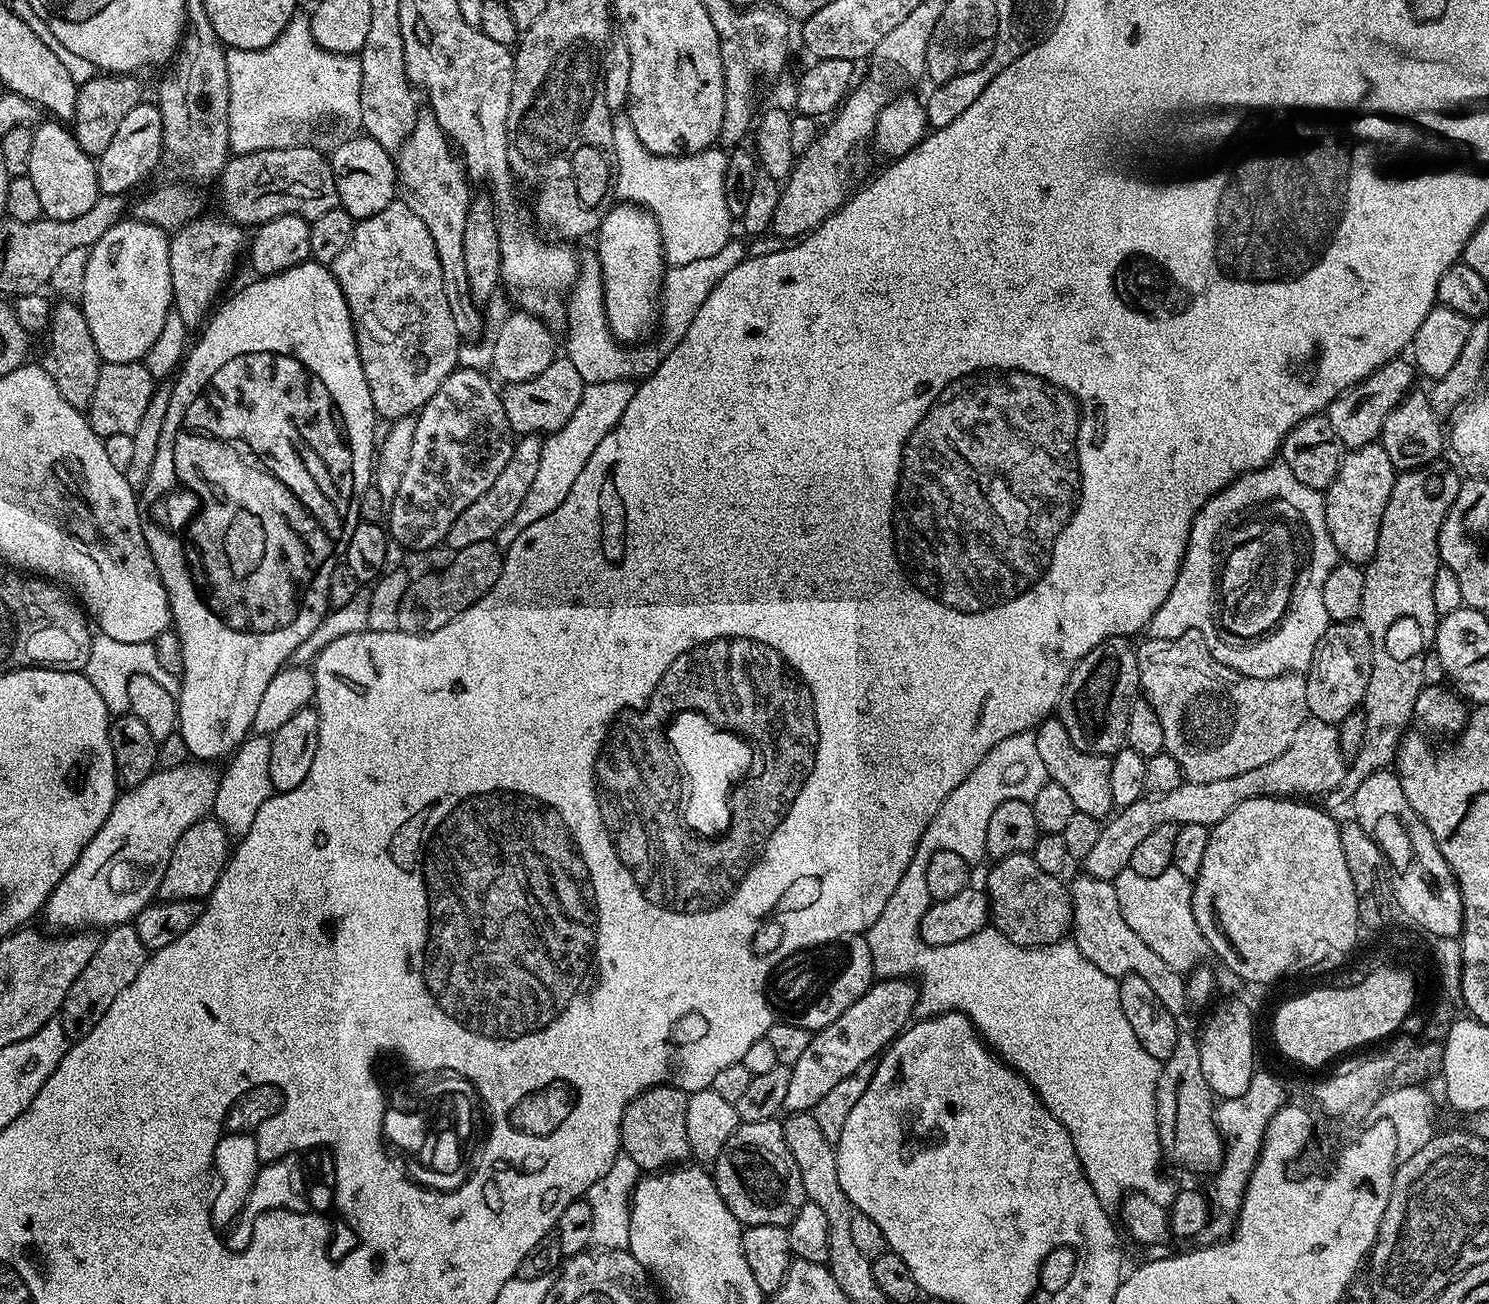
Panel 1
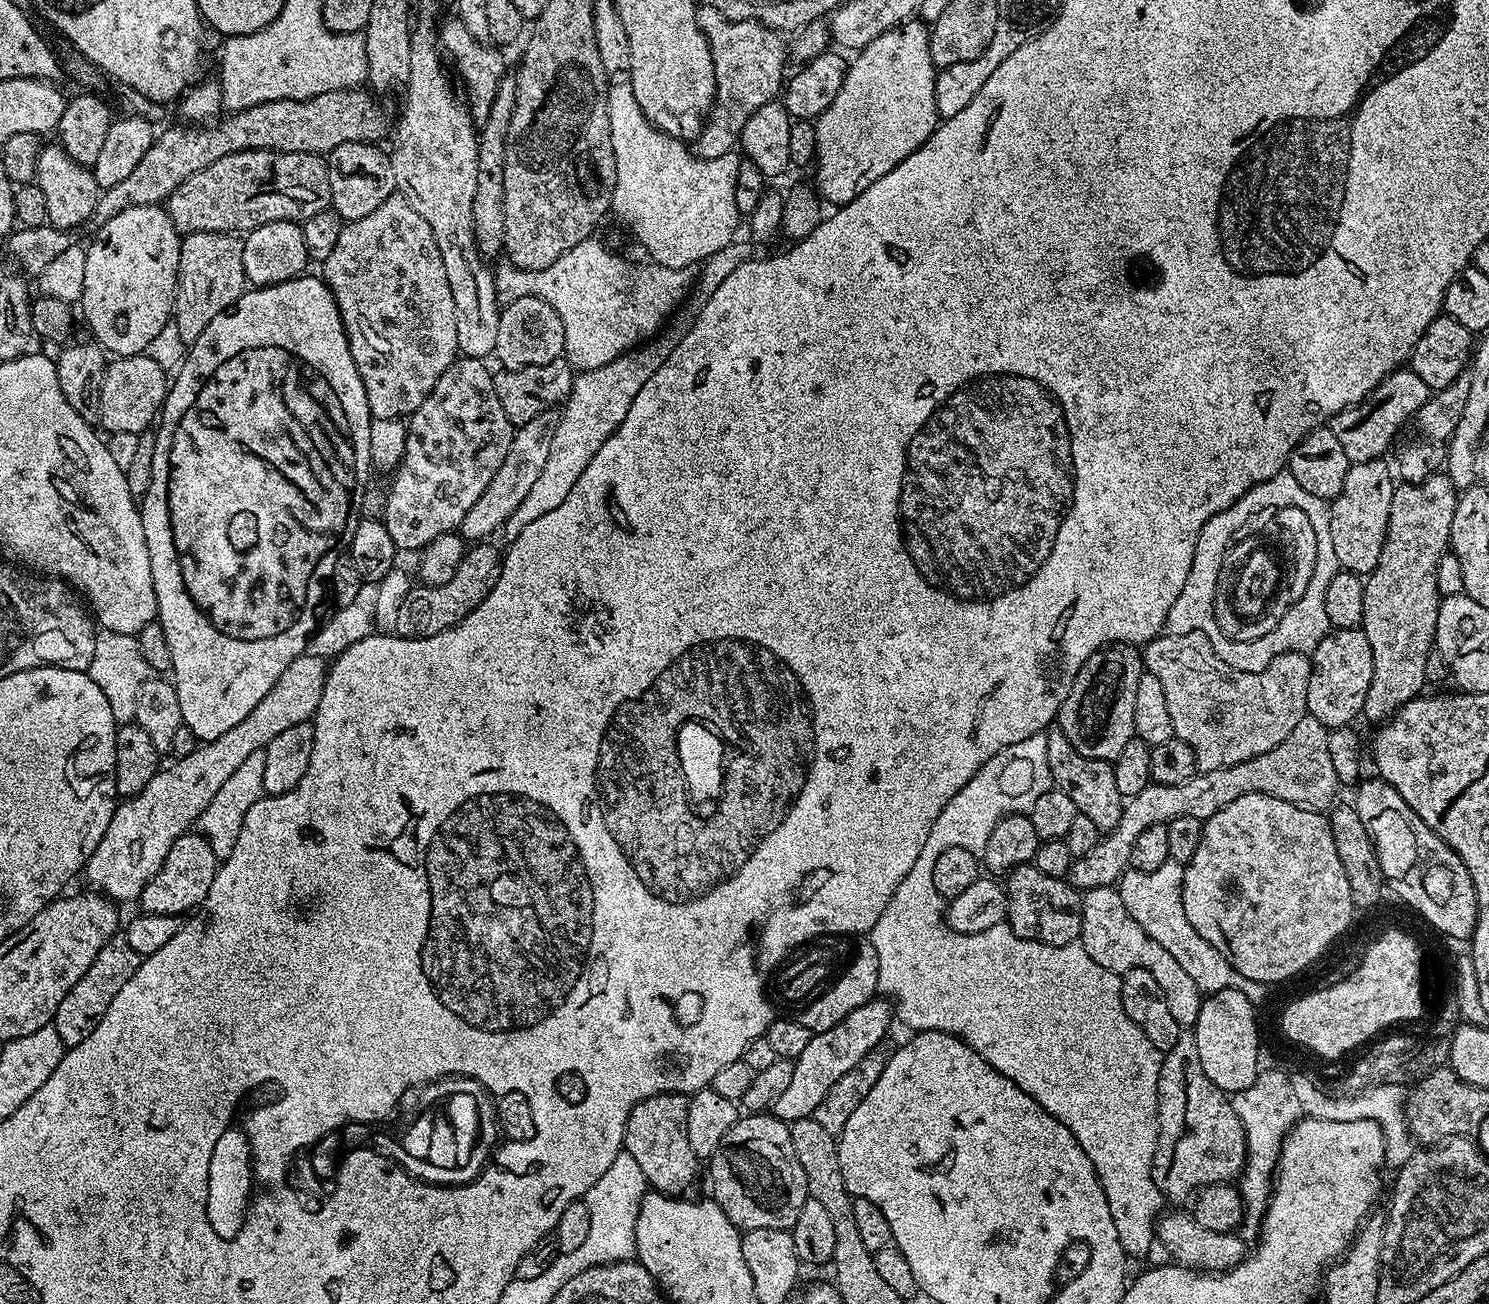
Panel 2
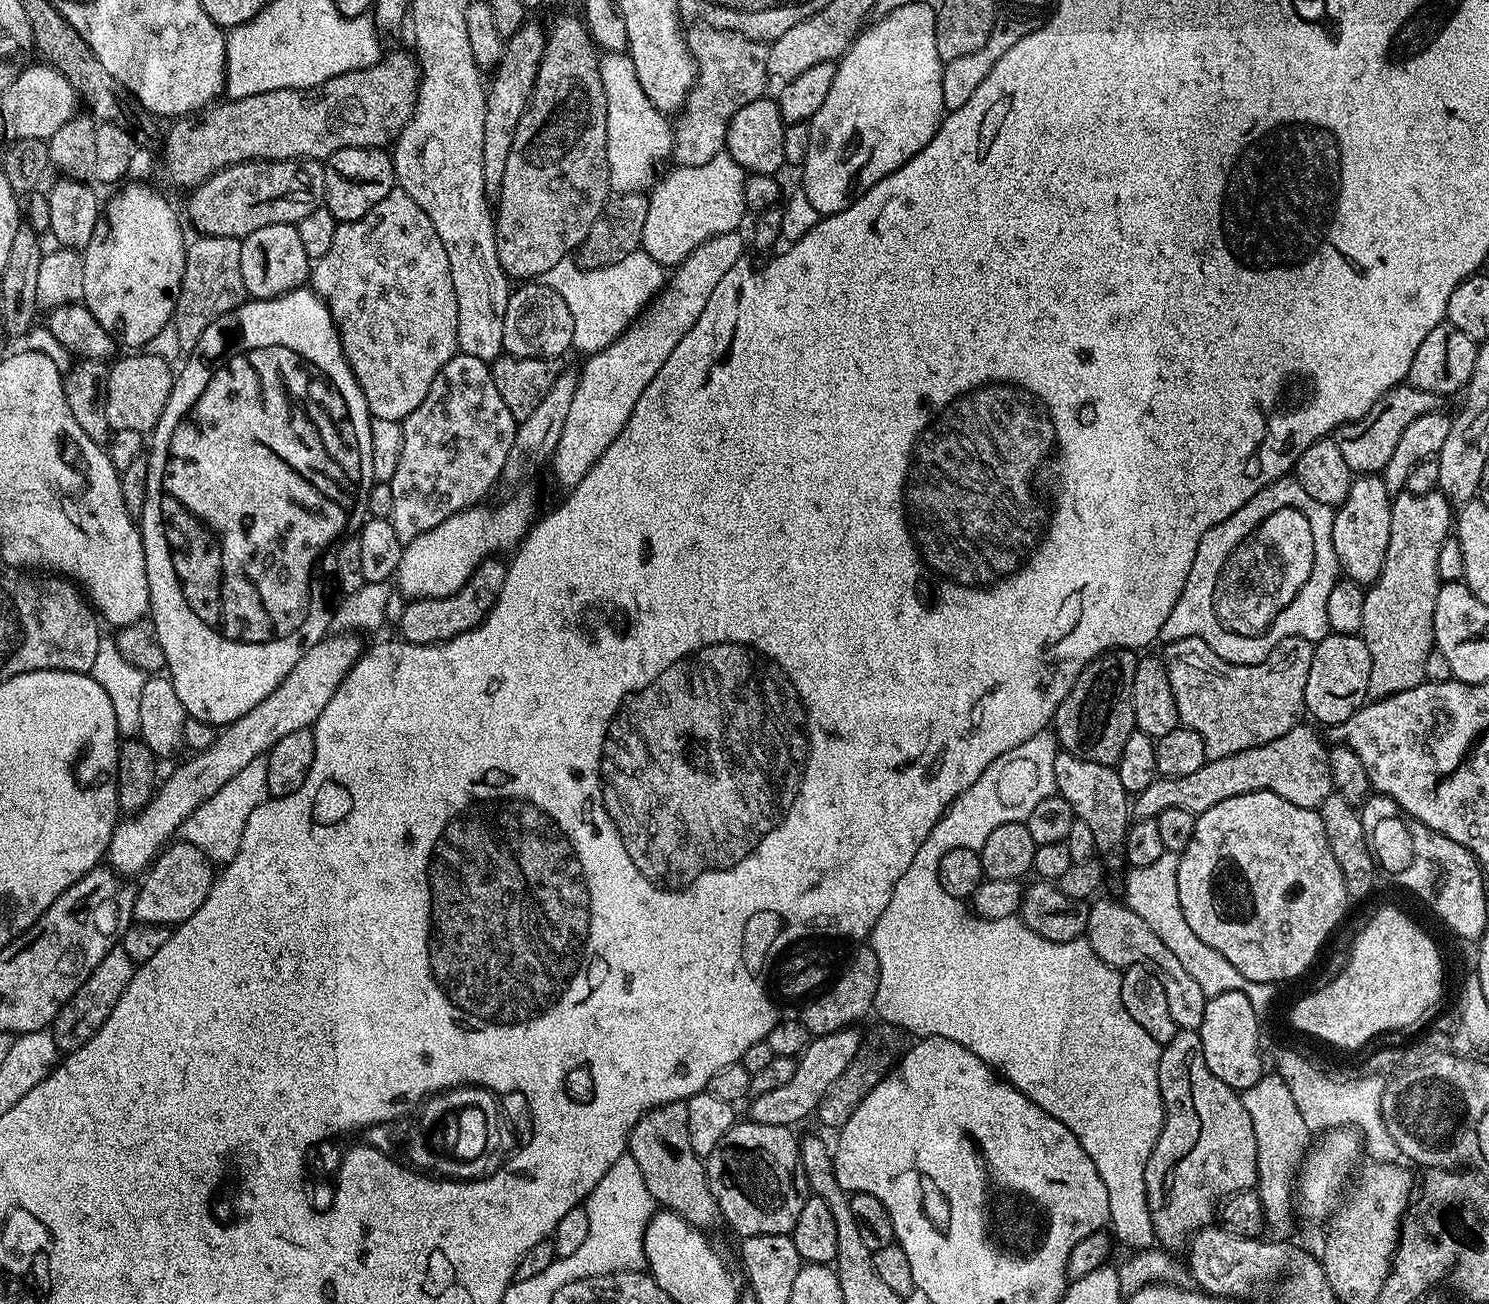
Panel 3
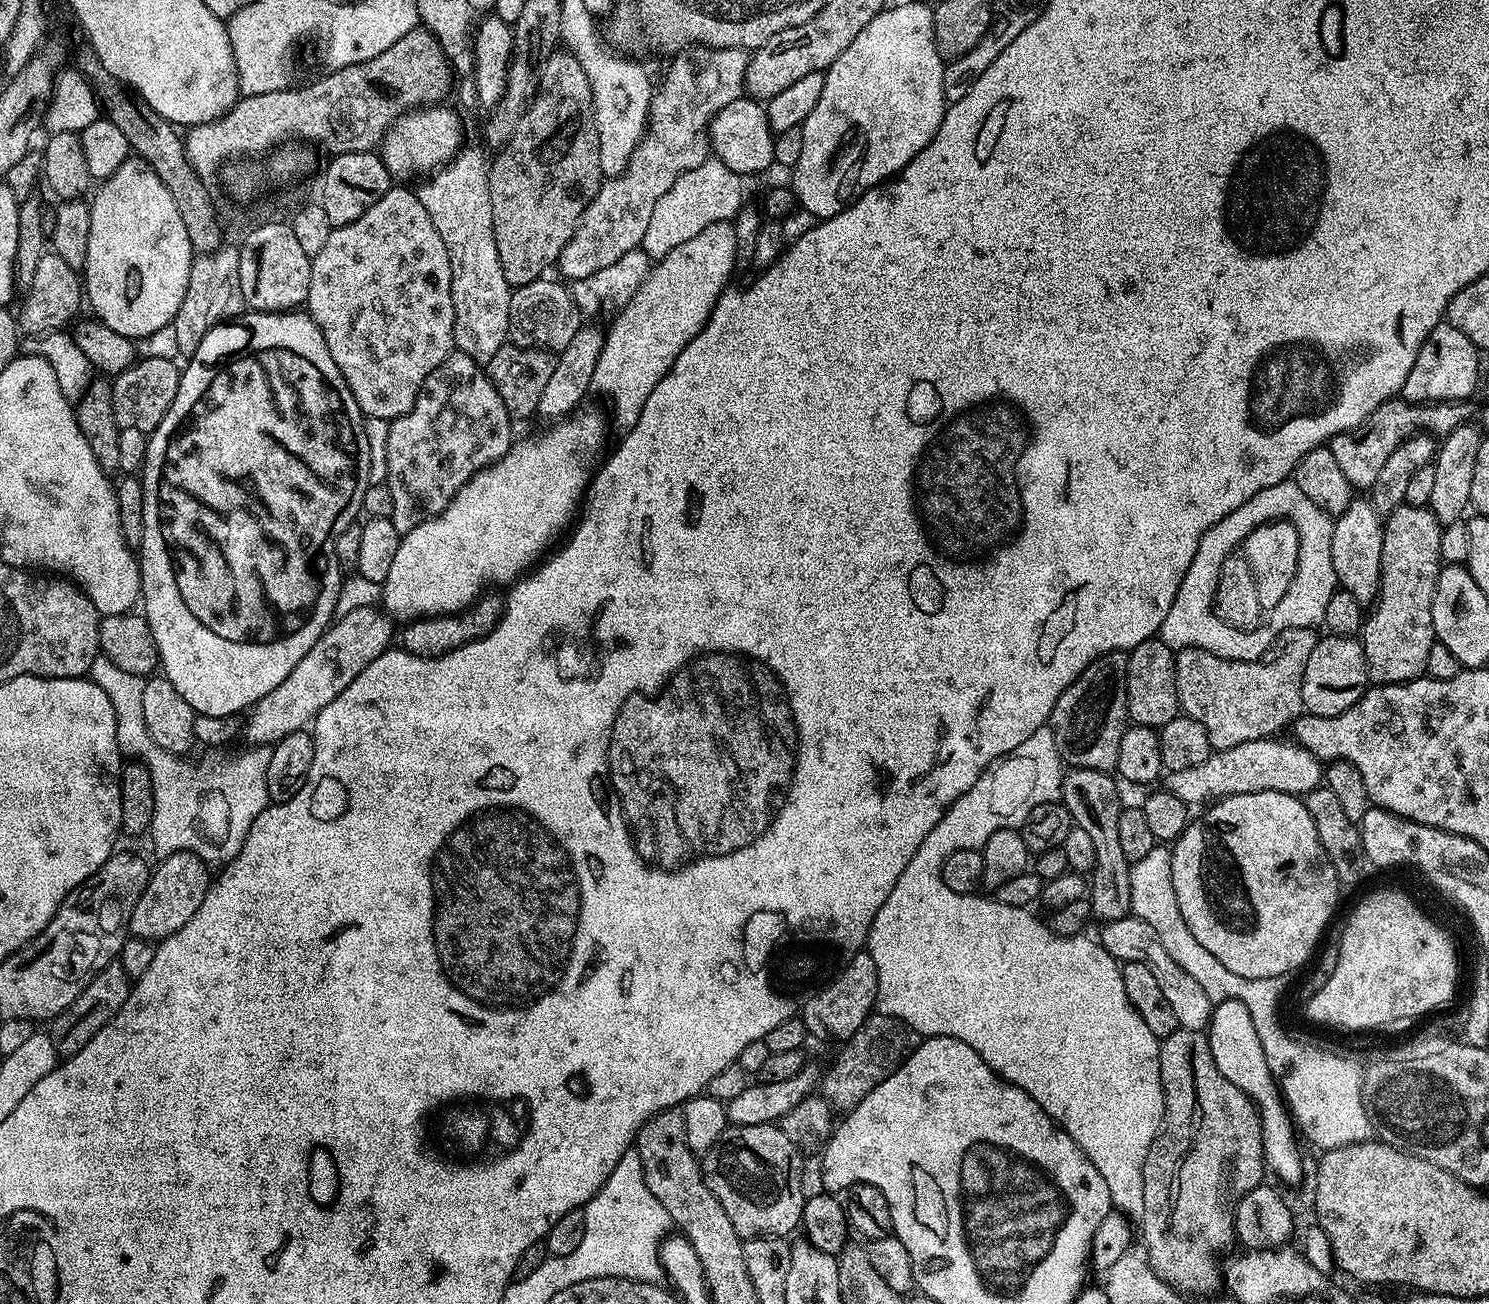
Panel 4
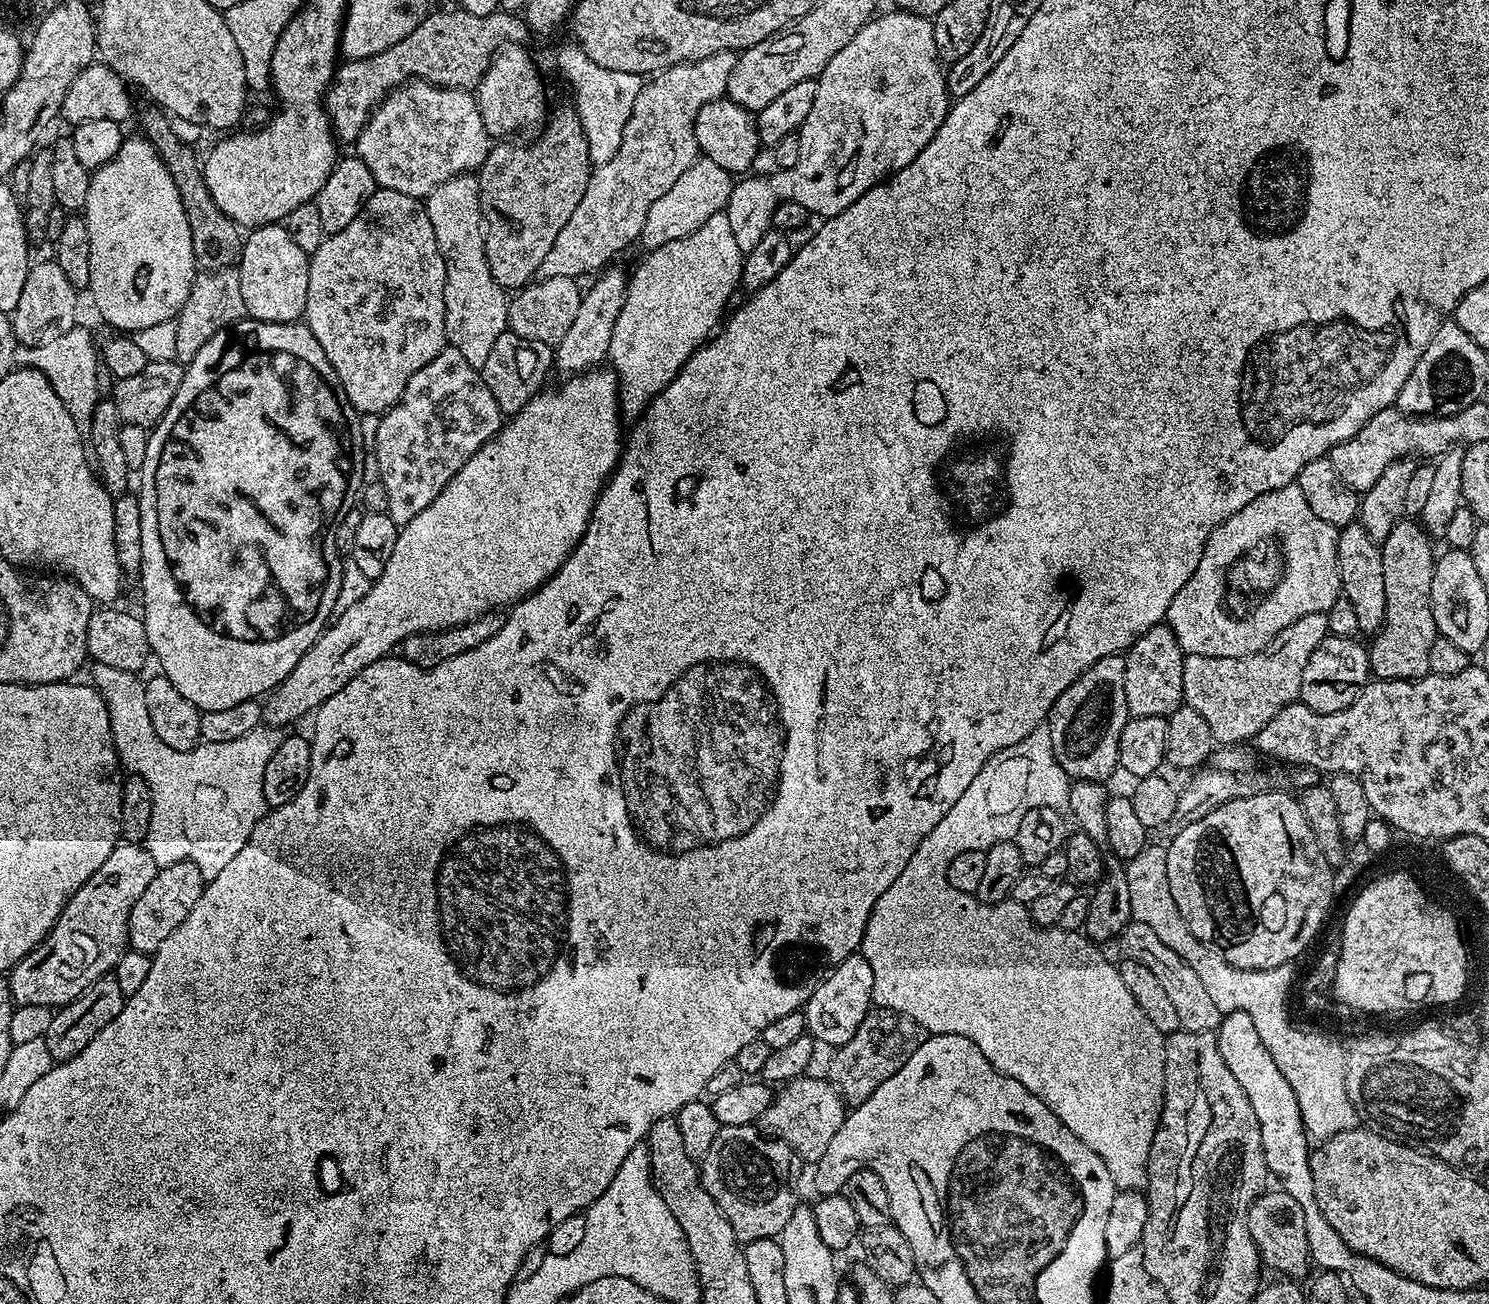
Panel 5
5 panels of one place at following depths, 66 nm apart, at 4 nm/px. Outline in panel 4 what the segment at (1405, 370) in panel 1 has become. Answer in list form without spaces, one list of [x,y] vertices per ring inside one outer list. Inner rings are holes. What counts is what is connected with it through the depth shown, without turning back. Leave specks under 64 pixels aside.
[[[1403,398],[1387,400],[1358,426],[1332,437],[1330,447],[1334,459],[1338,461],[1342,474],[1346,474],[1346,482],[1350,482],[1353,489],[1371,489],[1382,470],[1382,465],[1390,459],[1390,454],[1394,454],[1394,450],[1398,450],[1398,446],[1402,446],[1402,442],[1418,435],[1419,432],[1426,432],[1429,436],[1437,438],[1449,436],[1455,428],[1473,419],[1470,405],[1468,402],[1411,404]]]

